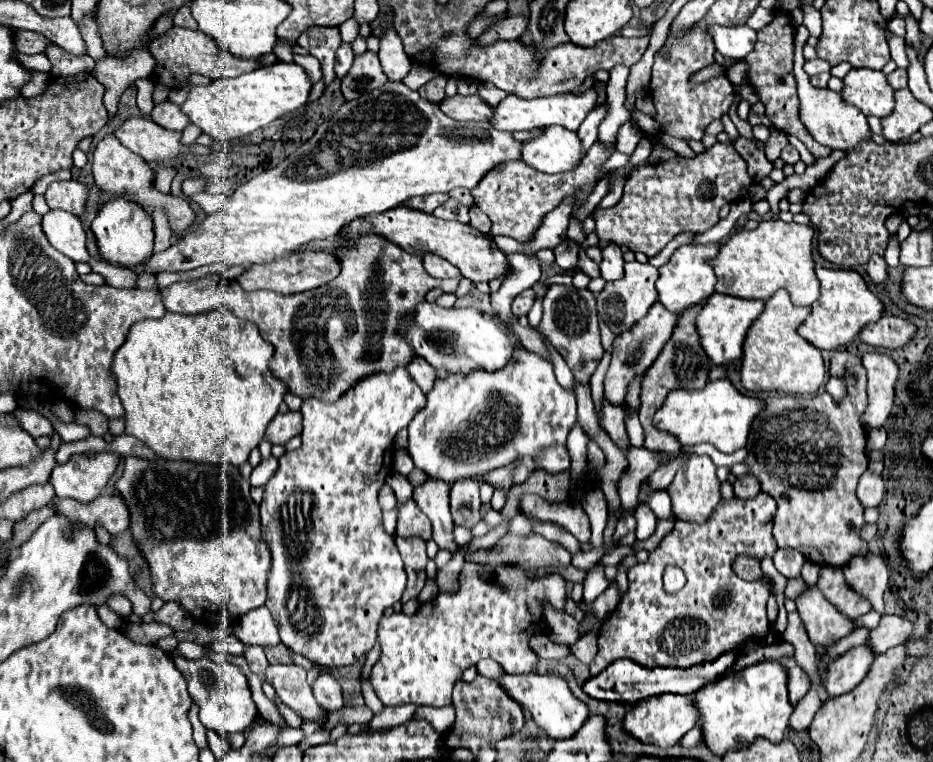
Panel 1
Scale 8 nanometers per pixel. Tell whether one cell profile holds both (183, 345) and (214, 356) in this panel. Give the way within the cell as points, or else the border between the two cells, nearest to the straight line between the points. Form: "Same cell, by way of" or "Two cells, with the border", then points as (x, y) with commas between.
Same cell, by way of (199, 337)

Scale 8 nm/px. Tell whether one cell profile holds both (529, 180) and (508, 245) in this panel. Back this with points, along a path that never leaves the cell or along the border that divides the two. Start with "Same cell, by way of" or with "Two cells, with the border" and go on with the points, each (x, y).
Two cells, with the border (494, 237), (502, 235), (513, 238), (519, 243), (529, 242), (539, 230), (539, 225), (541, 225), (546, 214), (552, 213), (565, 199)

